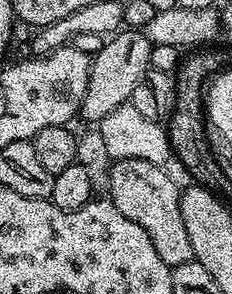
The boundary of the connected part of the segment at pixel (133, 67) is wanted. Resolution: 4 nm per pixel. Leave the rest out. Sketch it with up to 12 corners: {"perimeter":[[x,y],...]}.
{"perimeter":[[122,28],[92,54],[80,116],[100,123],[126,104],[153,44]]}

